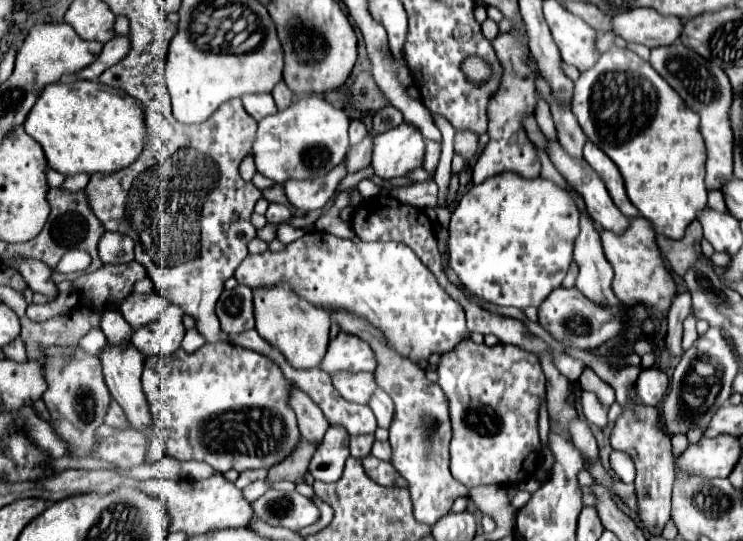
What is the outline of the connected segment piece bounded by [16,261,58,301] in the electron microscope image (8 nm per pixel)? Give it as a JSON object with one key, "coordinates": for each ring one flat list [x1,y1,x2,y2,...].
{"coordinates":[[16,261,16,271,24,277,32,291,46,295,50,301,56,299,56,283,50,279,50,267,42,265,42,261]]}

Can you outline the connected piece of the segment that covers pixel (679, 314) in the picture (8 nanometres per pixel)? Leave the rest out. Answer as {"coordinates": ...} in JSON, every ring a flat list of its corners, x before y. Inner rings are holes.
{"coordinates":[[680,293,670,307,668,313,668,335,666,335,666,347,672,351,672,355,680,355,682,353,682,323,684,319,692,313,692,301,690,301,690,293]]}

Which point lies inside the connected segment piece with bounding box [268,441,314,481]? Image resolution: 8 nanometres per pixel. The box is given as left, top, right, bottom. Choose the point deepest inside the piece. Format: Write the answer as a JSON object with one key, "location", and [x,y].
{"location":[293,469]}

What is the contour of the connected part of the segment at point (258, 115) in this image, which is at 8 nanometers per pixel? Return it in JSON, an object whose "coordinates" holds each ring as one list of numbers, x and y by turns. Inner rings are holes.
{"coordinates":[[250,93,250,95,244,95,242,97,242,103,246,107,246,111,256,119,260,121,262,117,268,117,268,115,274,115,278,109,274,105,274,99,270,97,270,93]]}

